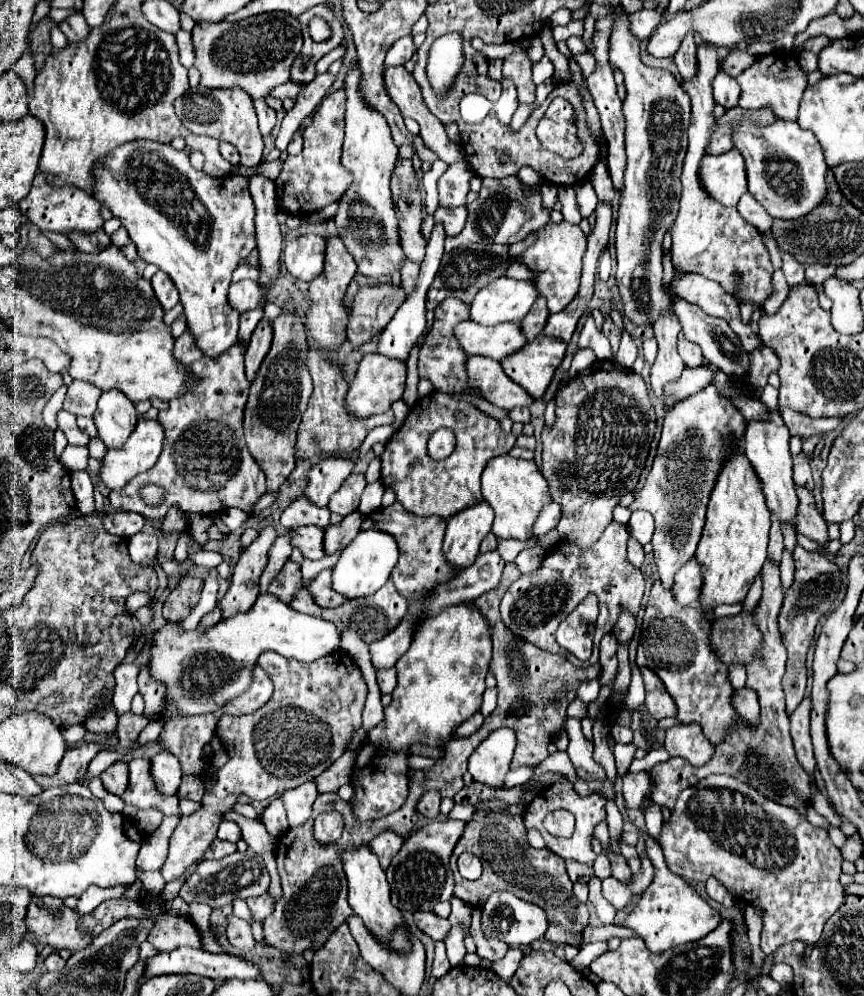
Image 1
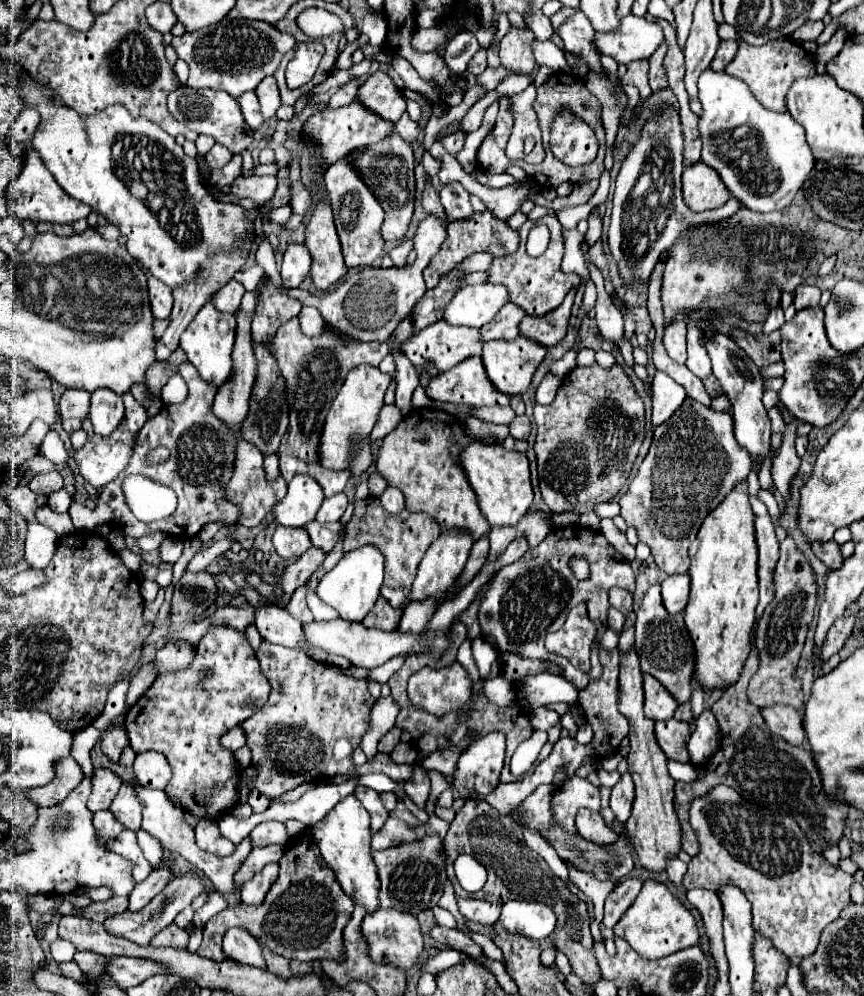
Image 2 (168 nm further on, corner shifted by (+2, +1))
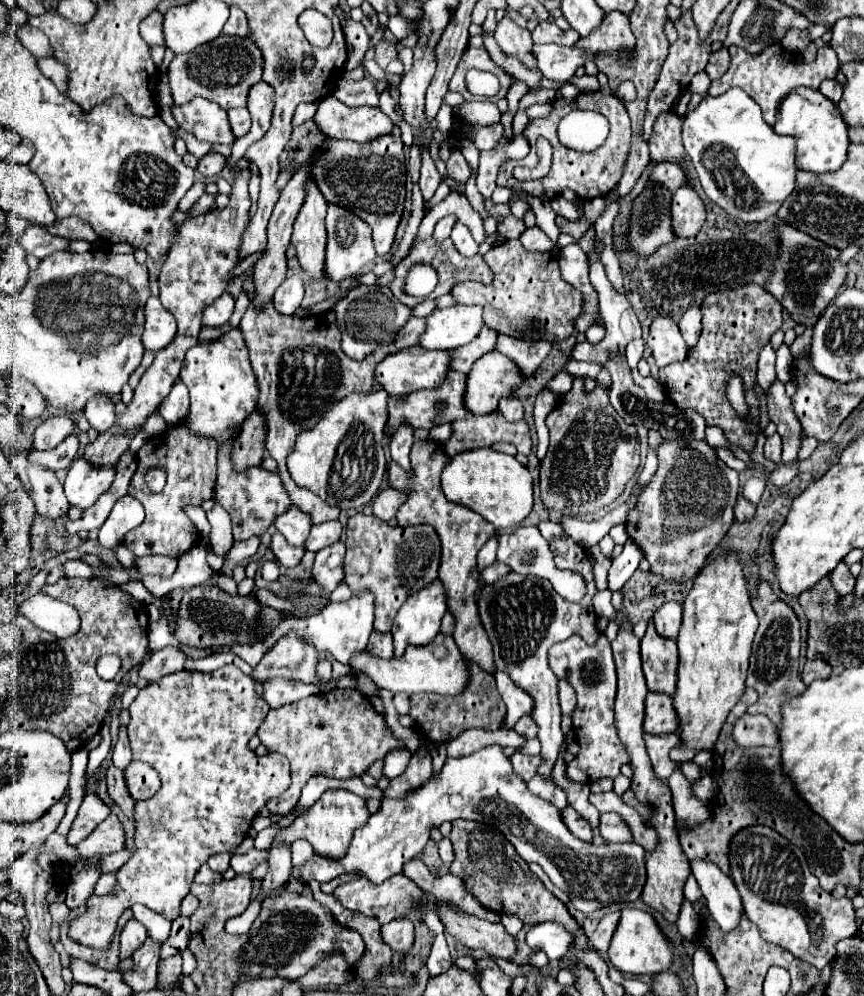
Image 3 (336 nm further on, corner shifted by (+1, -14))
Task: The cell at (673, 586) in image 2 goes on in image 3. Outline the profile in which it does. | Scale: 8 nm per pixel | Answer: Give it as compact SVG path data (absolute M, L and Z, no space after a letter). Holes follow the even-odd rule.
M677 601L663 603L657 609L657 619L653 617L655 627L659 629L659 635L675 639L677 633L679 633L679 627L681 627L681 615L683 615L683 605L681 603L677 603Z

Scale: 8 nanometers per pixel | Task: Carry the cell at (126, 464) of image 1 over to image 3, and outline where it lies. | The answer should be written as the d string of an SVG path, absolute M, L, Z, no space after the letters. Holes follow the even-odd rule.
M77 457L63 483L71 507L87 509L101 493L105 493L115 479L113 465L93 465L85 457Z

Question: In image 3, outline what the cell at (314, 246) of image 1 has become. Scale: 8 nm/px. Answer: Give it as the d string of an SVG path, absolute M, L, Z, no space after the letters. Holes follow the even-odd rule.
M291 275L287 277L279 289L275 291L275 297L273 297L273 303L275 303L275 309L283 315L293 315L299 307L301 307L301 301L303 301L303 281L299 275Z

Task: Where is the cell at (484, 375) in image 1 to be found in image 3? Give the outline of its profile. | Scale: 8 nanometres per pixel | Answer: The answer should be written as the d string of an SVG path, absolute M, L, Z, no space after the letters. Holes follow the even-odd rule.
M451 371L451 375L447 375L443 387L415 391L407 397L405 403L397 403L395 399L389 399L389 427L391 427L391 431L395 431L397 425L403 421L411 423L415 429L419 429L419 427L431 429L441 423L451 423L451 421L469 417L471 413L465 407L465 389L467 389L467 375L463 375L461 371Z

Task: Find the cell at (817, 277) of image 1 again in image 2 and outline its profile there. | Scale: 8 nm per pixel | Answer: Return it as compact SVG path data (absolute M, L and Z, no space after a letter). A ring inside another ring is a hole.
M798 286L794 292L794 308L804 310L818 304L818 288L816 286Z

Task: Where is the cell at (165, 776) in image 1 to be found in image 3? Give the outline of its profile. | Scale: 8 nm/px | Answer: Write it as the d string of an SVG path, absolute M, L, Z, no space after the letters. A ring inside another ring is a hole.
M131 761L131 765L125 771L125 781L127 781L131 797L137 801L151 799L161 787L159 775L151 769L151 765L143 761Z

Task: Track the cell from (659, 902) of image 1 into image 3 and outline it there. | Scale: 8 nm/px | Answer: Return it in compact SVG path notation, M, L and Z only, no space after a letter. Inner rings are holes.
M623 909L619 927L611 939L609 947L609 961L615 969L623 973L635 973L635 975L651 975L669 971L673 965L673 949L675 943L661 931L655 917L643 909Z

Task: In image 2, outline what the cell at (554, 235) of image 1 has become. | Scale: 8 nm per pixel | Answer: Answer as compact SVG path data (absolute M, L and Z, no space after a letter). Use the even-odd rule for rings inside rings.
M544 216L540 220L526 220L522 224L522 228L518 230L520 234L520 246L514 254L504 256L504 258L496 258L492 262L492 266L488 268L488 278L486 282L494 282L494 284L502 284L508 290L508 296L512 304L518 304L528 316L544 316L546 312L552 312L554 308L558 308L558 304L562 304L562 300L566 298L566 294L573 288L577 289L581 284L581 278L577 274L564 274L560 270L560 260L564 256L564 240L562 240L562 226L558 222L556 216ZM536 224L544 224L550 230L550 244L546 248L546 252L538 258L530 258L526 254L526 236L528 232L536 226Z

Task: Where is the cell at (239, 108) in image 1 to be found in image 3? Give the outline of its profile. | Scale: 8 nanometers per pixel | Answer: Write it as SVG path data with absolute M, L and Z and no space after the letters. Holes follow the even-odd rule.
M193 99L187 105L171 107L177 125L189 133L193 133L199 141L207 141L211 145L233 145L235 135L231 133L231 125L227 121L227 111L209 99Z

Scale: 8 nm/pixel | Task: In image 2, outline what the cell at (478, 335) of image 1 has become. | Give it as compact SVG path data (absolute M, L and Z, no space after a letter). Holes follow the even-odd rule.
M444 320L430 324L428 328L416 332L414 336L410 336L410 340L400 344L402 354L406 354L406 358L416 366L426 370L428 364L432 364L438 372L446 372L452 366L456 366L458 362L462 362L468 356L480 356L482 352L482 342L478 336L476 328L462 328L462 326L450 326Z

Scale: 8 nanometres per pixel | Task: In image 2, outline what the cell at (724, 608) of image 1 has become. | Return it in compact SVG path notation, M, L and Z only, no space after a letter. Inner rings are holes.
M696 688L692 691L690 703L694 720L696 720L704 711L705 698L706 692L704 692L702 688Z

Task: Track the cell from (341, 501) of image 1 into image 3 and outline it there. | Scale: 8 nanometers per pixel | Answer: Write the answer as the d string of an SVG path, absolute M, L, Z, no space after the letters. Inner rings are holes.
M337 519L335 521L325 521L325 523L319 523L319 525L313 525L311 535L309 535L305 547L309 551L319 551L319 549L323 549L323 547L339 541L341 533L343 533L343 525Z

